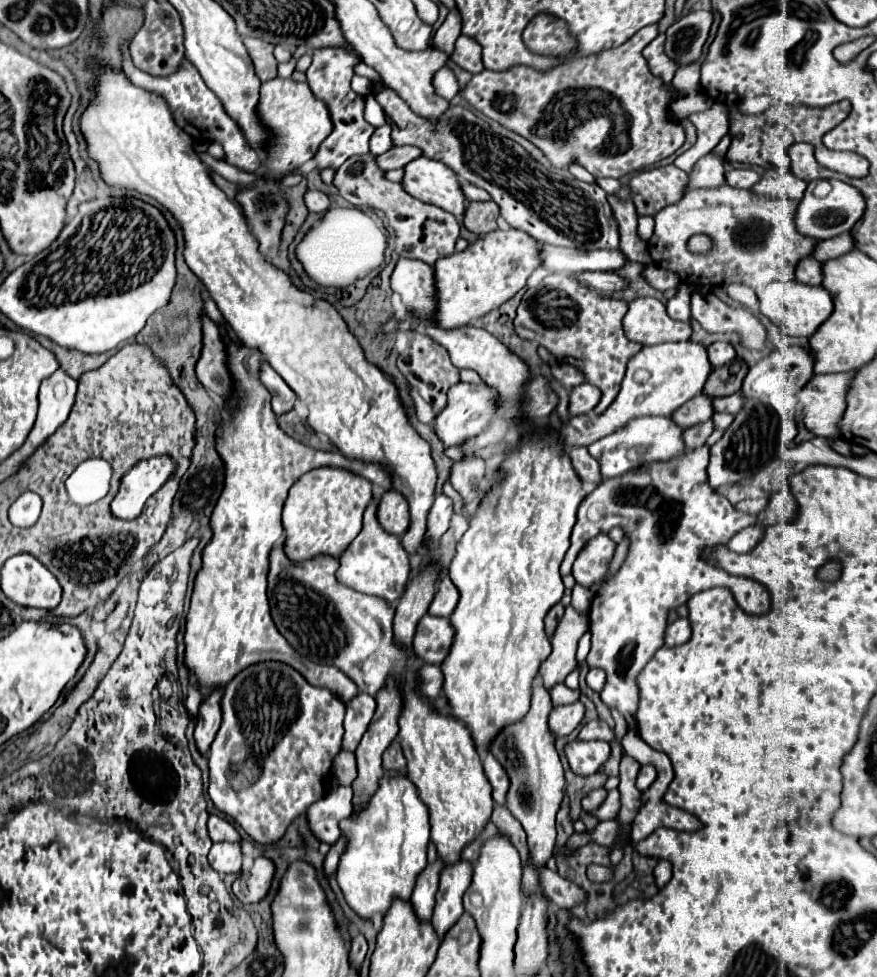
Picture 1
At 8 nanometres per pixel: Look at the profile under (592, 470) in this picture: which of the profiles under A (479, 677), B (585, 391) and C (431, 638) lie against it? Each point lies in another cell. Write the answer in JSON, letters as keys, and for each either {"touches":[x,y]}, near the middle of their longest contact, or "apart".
{"A":{"touches":[573,468]},"B":"apart","C":"apart"}

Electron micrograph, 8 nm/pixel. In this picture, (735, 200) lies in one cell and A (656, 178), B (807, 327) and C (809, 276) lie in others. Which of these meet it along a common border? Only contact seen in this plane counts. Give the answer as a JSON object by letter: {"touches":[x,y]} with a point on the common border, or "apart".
{"A":{"touches":[670,205]},"B":{"touches":[769,283]},"C":{"touches":[803,258]}}

